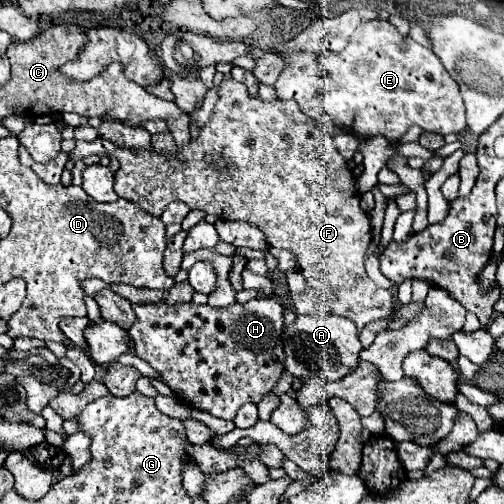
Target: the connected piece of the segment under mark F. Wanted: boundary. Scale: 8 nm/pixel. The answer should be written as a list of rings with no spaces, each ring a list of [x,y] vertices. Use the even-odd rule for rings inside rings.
[[[224,78],[218,86],[218,102],[210,120],[198,130],[198,136],[186,146],[180,146],[174,156],[146,148],[116,148],[116,144],[102,138],[96,142],[76,142],[76,148],[68,156],[72,162],[78,162],[88,154],[116,158],[120,162],[120,170],[116,172],[116,194],[138,202],[140,208],[152,216],[160,216],[172,200],[182,200],[192,210],[202,210],[224,220],[246,220],[264,232],[266,242],[272,248],[290,250],[297,260],[294,270],[298,270],[306,280],[304,294],[290,292],[296,316],[332,312],[350,316],[356,326],[362,328],[376,318],[392,314],[392,290],[376,286],[364,272],[364,258],[372,242],[372,228],[370,216],[360,208],[354,174],[348,168],[348,162],[334,148],[332,136],[318,128],[312,118],[304,116],[296,102],[264,102],[250,96],[244,84]]]

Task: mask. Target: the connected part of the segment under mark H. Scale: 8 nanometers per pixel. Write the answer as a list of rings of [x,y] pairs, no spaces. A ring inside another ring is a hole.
[[[254,298],[246,304],[230,304],[226,308],[212,308],[208,304],[204,306],[198,306],[194,302],[188,302],[188,304],[174,304],[174,306],[168,306],[168,304],[132,304],[134,312],[136,312],[136,322],[132,324],[132,328],[128,330],[128,334],[132,336],[134,340],[134,348],[136,348],[136,356],[146,360],[160,376],[162,376],[162,382],[180,398],[184,400],[184,404],[188,404],[190,408],[198,408],[198,410],[204,410],[212,416],[218,416],[218,418],[224,418],[224,420],[232,420],[238,412],[240,406],[252,402],[252,404],[258,404],[262,400],[262,396],[266,396],[272,386],[280,380],[282,372],[284,372],[284,352],[282,352],[282,340],[280,340],[280,334],[282,334],[282,304],[276,300],[276,298]]]

